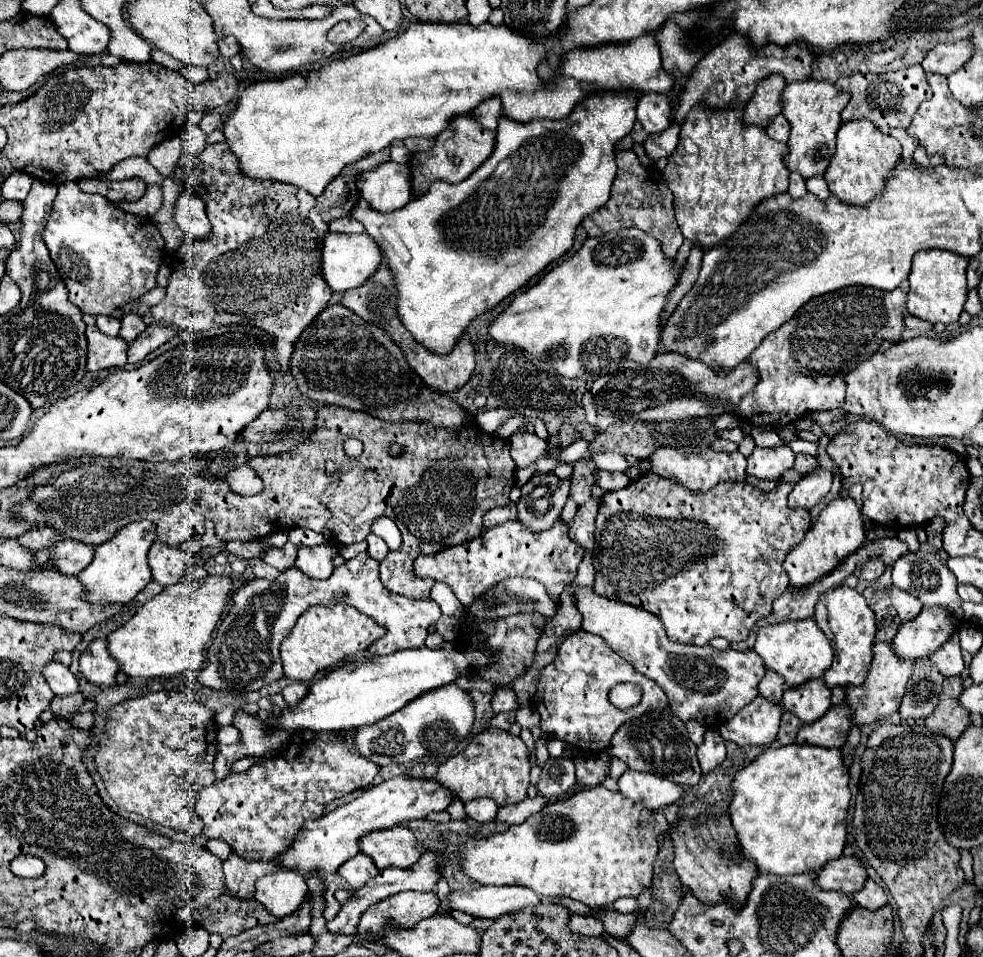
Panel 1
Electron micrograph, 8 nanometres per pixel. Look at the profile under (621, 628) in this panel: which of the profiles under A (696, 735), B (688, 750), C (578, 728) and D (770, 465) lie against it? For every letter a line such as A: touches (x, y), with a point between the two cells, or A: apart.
A: touches (698, 722)
B: touches (675, 714)
C: touches (629, 662)
D: apart

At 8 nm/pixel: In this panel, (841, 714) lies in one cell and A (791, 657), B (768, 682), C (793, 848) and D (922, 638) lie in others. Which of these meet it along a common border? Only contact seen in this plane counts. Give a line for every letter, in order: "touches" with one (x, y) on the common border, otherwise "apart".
A: apart
B: apart
C: touches (817, 745)
D: apart

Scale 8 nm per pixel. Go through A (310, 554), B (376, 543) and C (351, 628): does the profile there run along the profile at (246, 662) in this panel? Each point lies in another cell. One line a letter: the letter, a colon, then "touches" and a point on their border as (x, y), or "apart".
A: touches (314, 578)
B: touches (371, 558)
C: touches (330, 605)

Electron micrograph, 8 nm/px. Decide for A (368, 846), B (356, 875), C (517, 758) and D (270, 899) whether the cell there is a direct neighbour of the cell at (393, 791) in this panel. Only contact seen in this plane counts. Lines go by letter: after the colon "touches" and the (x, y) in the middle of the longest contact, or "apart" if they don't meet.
A: touches (376, 831)
B: touches (347, 860)
C: touches (446, 786)
D: touches (293, 870)

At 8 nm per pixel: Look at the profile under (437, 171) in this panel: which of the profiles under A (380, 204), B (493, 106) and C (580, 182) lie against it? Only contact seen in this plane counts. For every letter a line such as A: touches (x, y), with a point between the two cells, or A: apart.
A: touches (410, 184)
B: touches (481, 124)
C: touches (466, 177)

